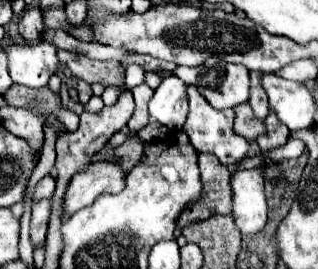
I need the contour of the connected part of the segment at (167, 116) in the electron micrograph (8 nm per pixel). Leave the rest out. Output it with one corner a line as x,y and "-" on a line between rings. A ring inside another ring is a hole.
176,75
162,79
160,87
150,99
150,117
168,129
180,129
188,115
188,93
186,83

